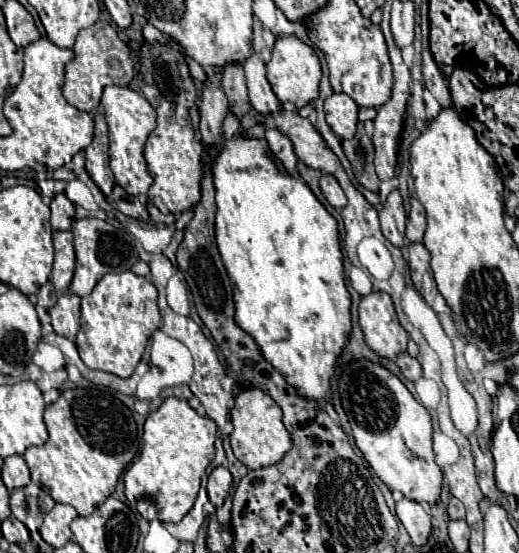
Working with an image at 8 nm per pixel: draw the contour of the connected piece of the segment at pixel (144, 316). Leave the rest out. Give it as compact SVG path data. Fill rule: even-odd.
M131 269L121 273L107 273L91 295L81 299L81 329L77 333L77 349L89 369L107 371L117 377L129 377L147 347L149 337L161 327L157 309L157 289Z

